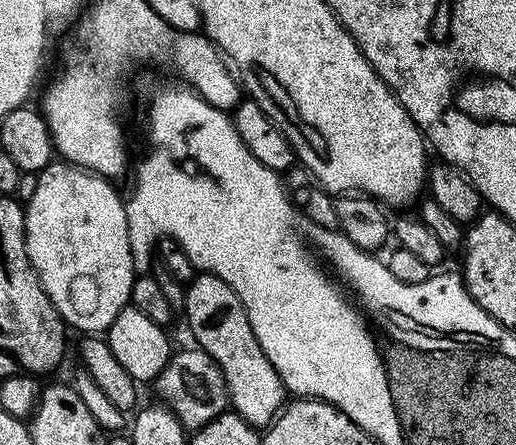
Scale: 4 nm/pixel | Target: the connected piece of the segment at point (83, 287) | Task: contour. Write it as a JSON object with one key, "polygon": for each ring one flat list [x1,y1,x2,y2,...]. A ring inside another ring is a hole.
{"polygon":[[51,162,48,167,43,168,38,173,36,182,36,191,32,193,32,198,25,201,26,209,26,249,28,258,48,294,48,298,56,306,56,310,61,314,63,321,71,329,79,328,82,334,102,334,110,327,110,323,120,314,122,308,130,304,130,291,134,285,134,263,132,262,132,250,128,246,128,218,126,217,126,205,123,197,118,197,118,192,113,188,111,181,107,177,98,175,97,172,91,172,89,168,79,168,76,164,69,162]]}

